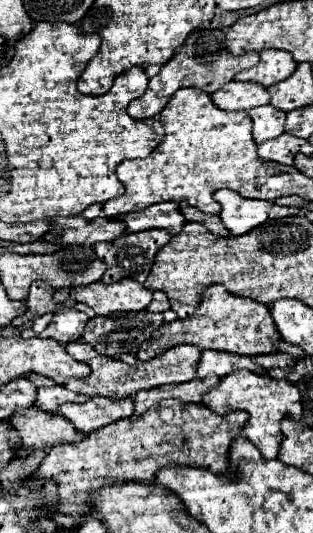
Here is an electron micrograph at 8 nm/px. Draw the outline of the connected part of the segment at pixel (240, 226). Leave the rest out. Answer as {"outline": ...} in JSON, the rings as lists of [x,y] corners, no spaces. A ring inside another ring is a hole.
{"outline":[[[221,190],[221,192],[215,192],[213,198],[221,204],[223,210],[219,216],[233,236],[243,236],[249,230],[265,224],[267,220],[285,216],[285,208],[277,206],[275,202],[247,200],[237,192]]]}

